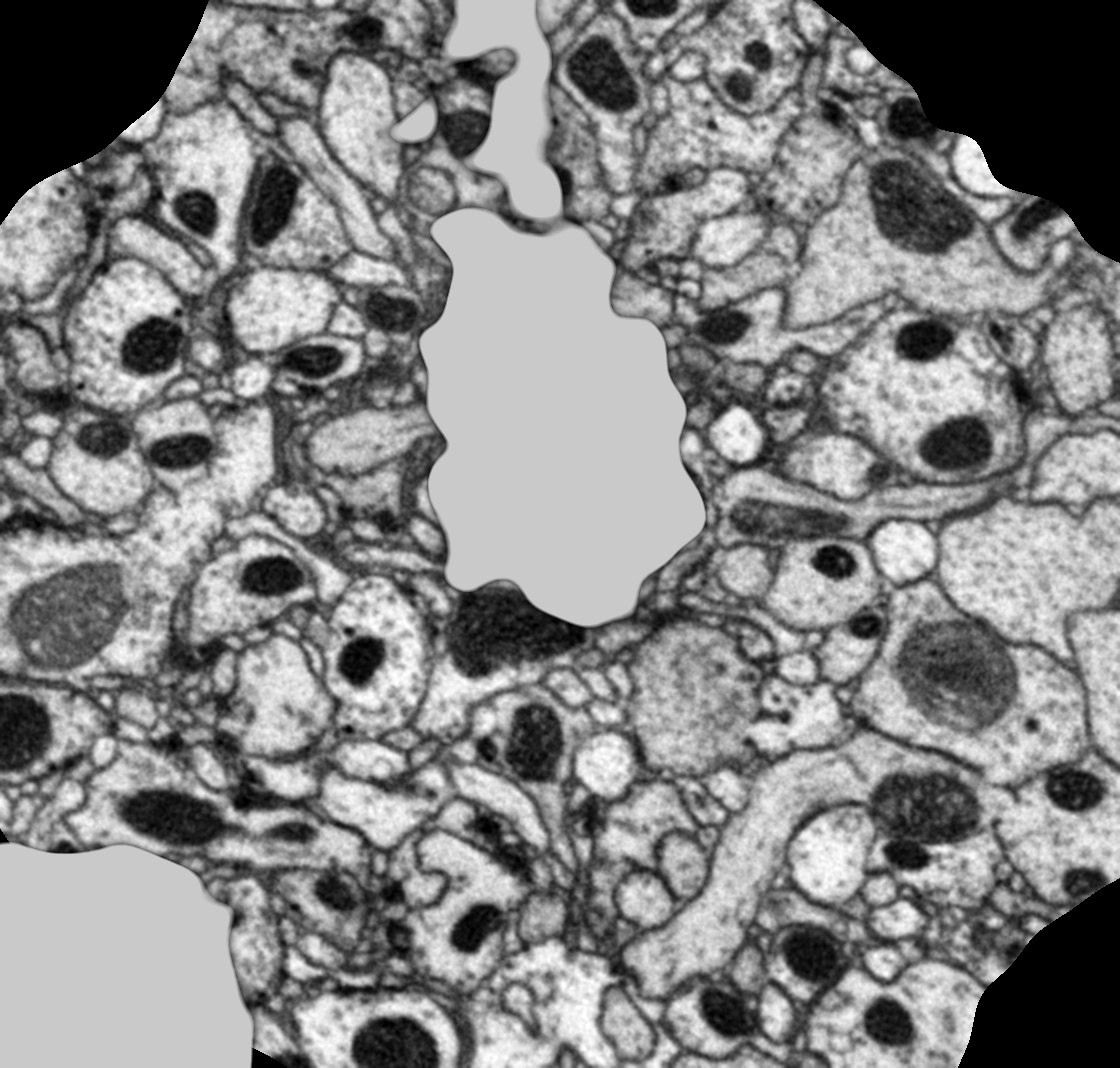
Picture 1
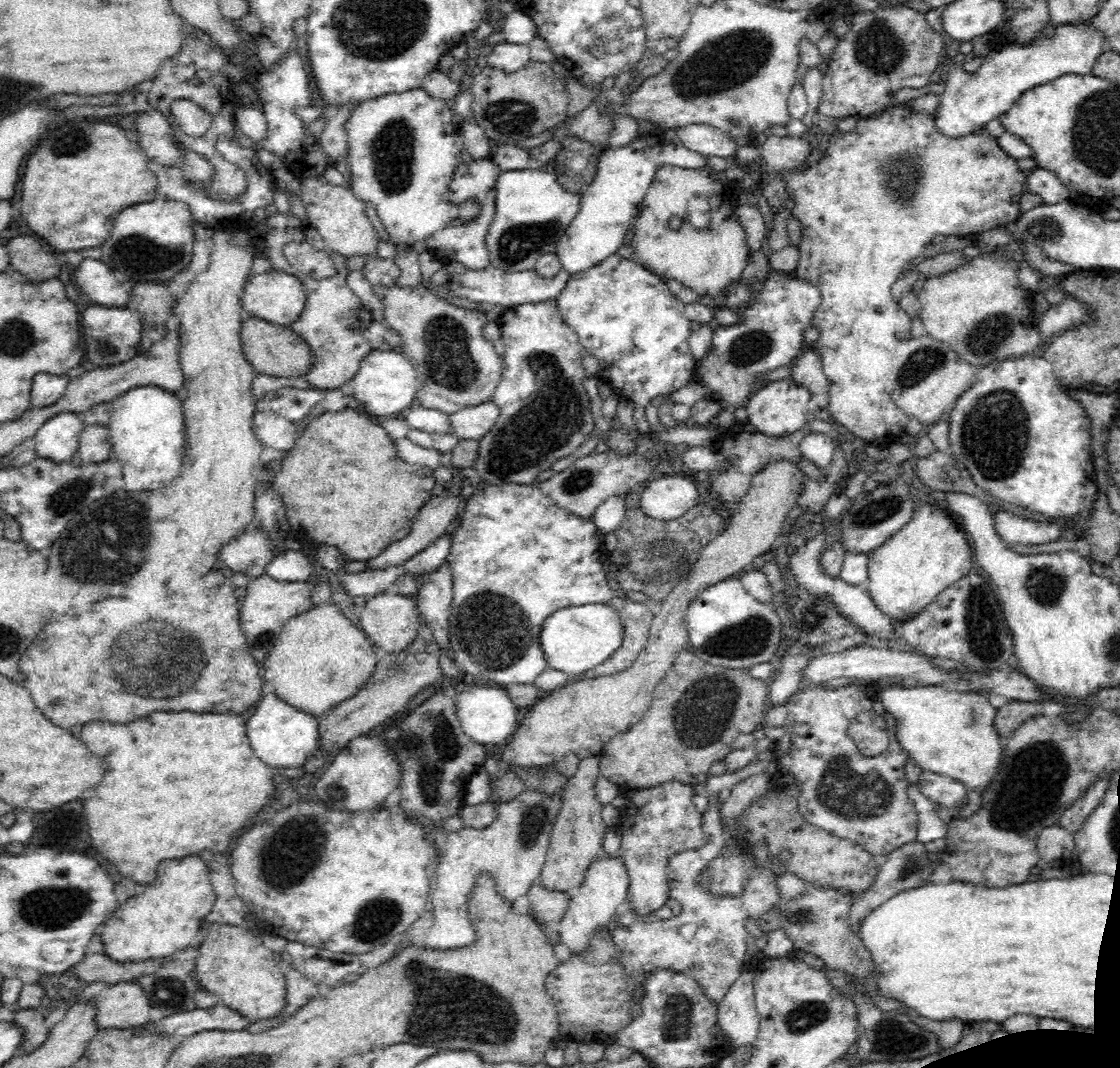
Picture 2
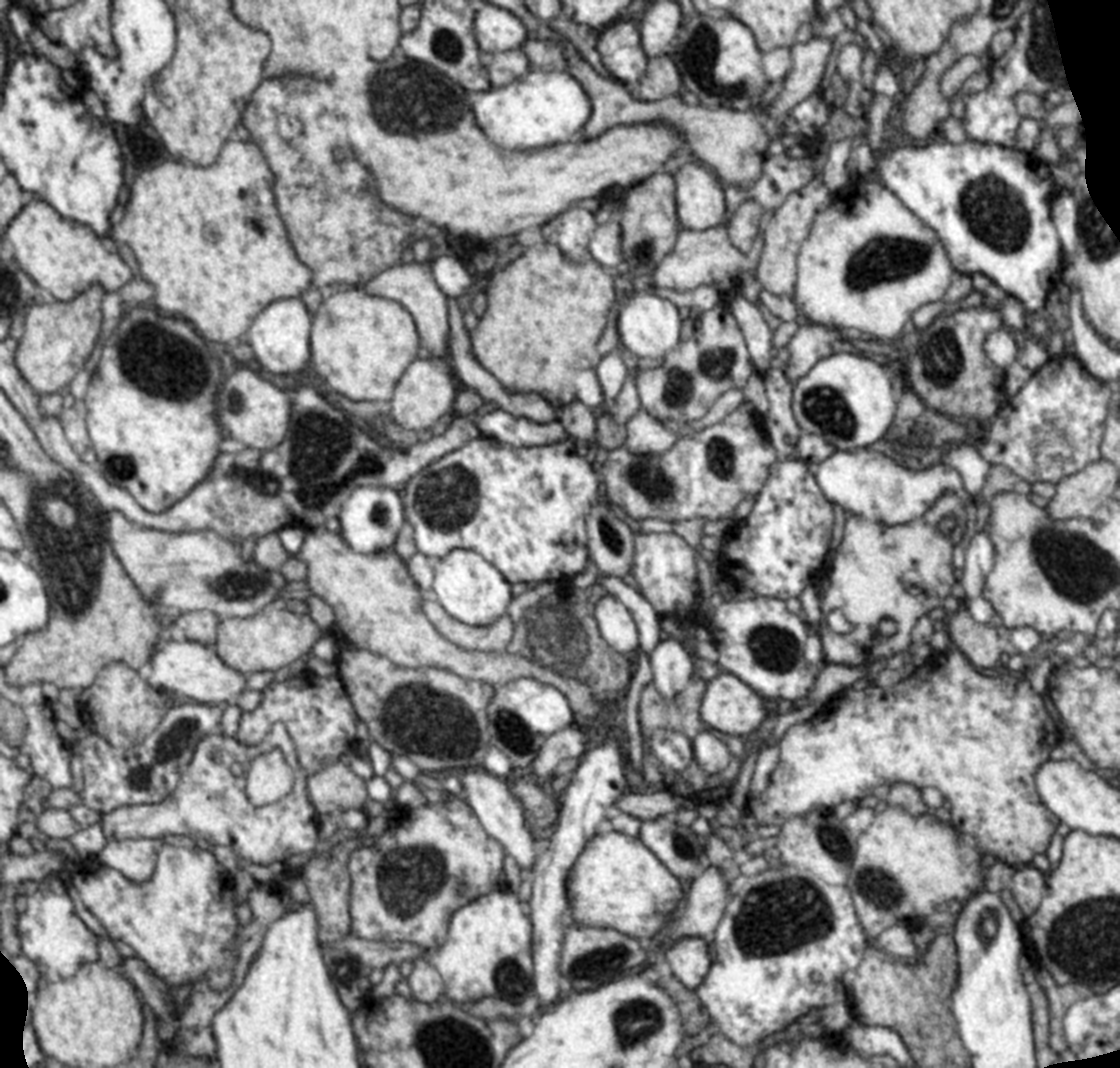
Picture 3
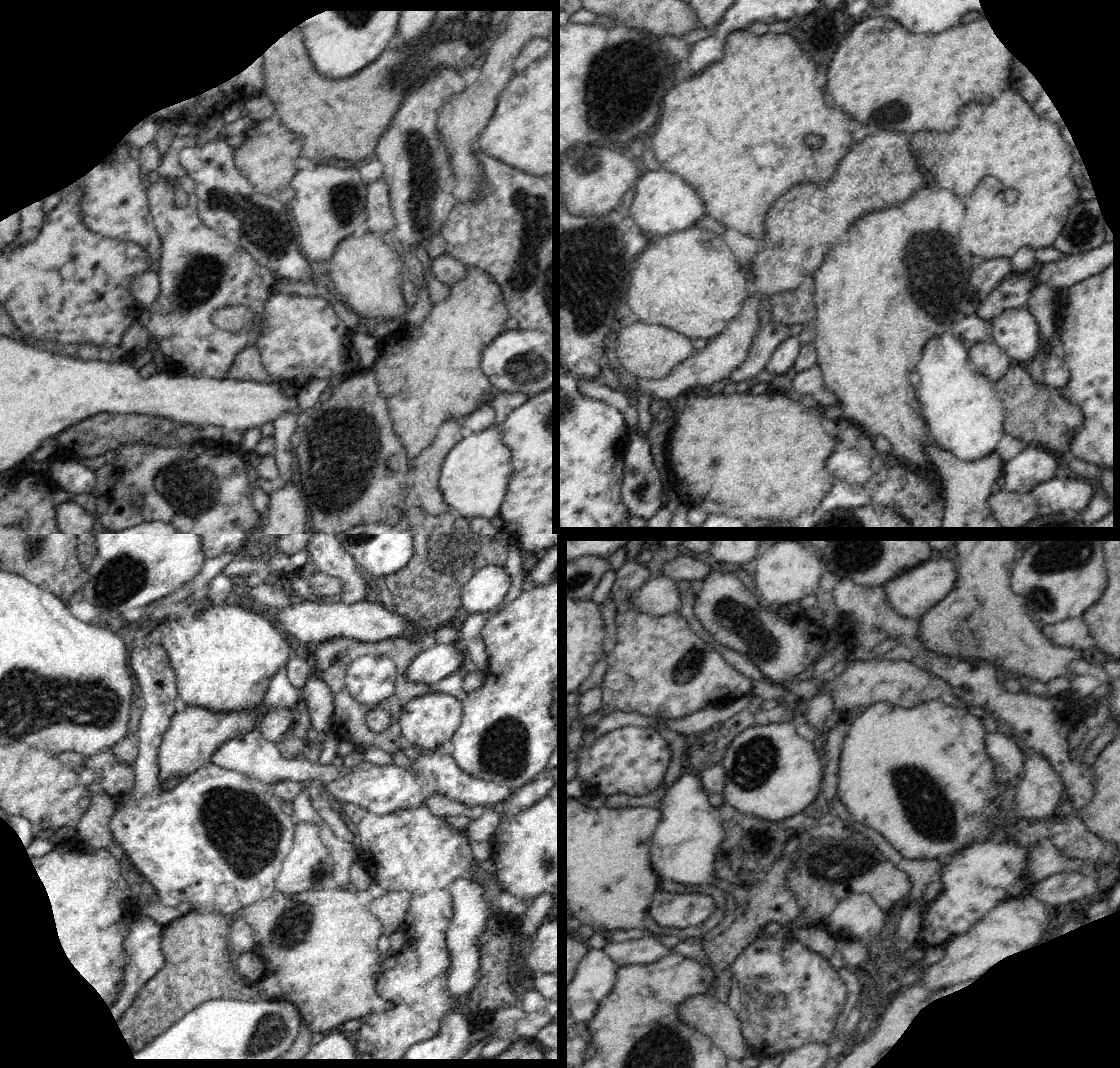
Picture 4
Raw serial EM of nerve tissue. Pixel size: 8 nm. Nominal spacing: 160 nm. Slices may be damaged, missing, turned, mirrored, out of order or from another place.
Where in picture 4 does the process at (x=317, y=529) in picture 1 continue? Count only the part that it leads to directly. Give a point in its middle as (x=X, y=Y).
(x=429, y=721)

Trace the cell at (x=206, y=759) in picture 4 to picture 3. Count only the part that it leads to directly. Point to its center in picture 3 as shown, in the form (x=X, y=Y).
(x=689, y=960)

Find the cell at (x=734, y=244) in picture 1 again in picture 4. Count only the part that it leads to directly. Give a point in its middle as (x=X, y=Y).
(x=328, y=207)

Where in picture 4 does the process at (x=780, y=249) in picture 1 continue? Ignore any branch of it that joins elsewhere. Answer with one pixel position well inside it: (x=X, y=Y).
(x=380, y=218)

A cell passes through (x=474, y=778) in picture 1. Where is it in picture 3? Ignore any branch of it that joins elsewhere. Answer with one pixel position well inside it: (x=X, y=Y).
(x=783, y=433)

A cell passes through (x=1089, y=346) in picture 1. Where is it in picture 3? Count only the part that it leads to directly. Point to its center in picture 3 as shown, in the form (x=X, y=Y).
(x=60, y=335)

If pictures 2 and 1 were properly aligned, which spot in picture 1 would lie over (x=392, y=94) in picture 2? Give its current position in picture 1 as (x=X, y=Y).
(x=431, y=987)

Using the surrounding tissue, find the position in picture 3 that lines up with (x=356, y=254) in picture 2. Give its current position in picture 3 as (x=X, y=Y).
(x=769, y=258)

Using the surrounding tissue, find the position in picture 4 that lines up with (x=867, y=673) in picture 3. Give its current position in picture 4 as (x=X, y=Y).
(x=495, y=855)

